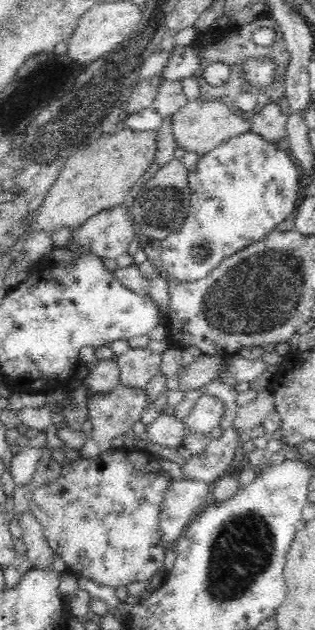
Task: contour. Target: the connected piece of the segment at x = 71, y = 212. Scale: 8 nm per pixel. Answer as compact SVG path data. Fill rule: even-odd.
M118 128L114 134L103 133L84 149L72 153L62 163L61 172L48 190L44 203L25 219L25 225L31 227L31 235L36 231L52 235L62 227L73 229L95 214L123 205L129 189L155 161L156 138L156 130Z

